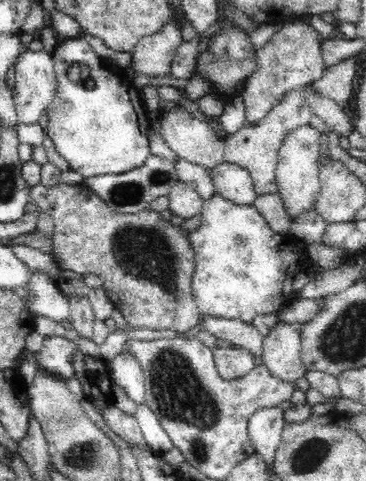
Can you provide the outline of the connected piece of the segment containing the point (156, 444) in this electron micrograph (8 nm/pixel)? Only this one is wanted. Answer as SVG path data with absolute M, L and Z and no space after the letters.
M139 403L135 409L135 417L141 425L141 431L145 435L145 441L151 445L151 449L157 449L161 455L165 455L167 451L171 451L173 439L169 437L169 433L163 429L161 421L157 419L157 415L149 409L147 403Z

